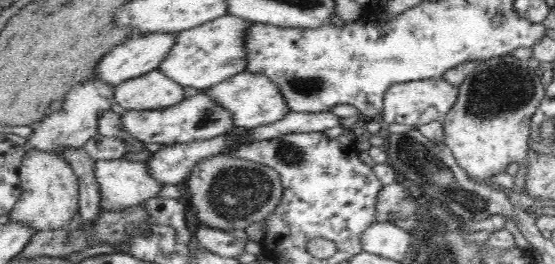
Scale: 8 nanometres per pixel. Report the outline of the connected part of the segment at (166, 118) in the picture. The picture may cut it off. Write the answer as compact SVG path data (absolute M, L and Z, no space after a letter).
M204 89L171 107L145 111L126 110L120 116L122 129L125 133L128 131L131 137L140 139L143 143L159 143L165 146L211 139L233 131L236 126L233 125L232 115L211 99Z

